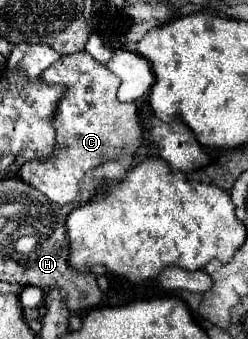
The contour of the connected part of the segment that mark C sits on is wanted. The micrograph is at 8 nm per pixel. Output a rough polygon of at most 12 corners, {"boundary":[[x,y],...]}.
{"boundary":[[86,51],[40,81],[66,87],[56,147],[18,175],[50,201],[76,199],[86,171],[134,155],[138,105]]}

